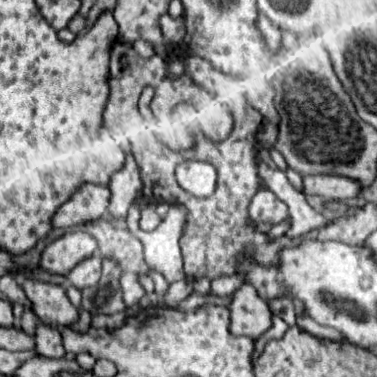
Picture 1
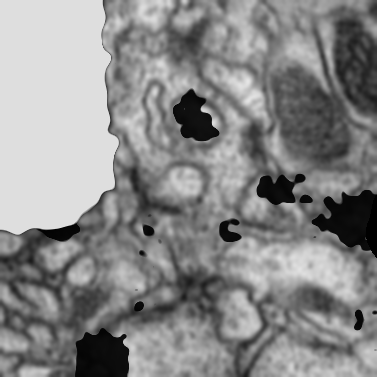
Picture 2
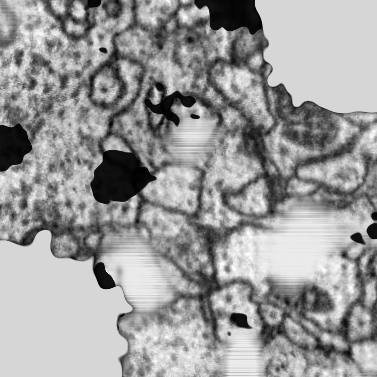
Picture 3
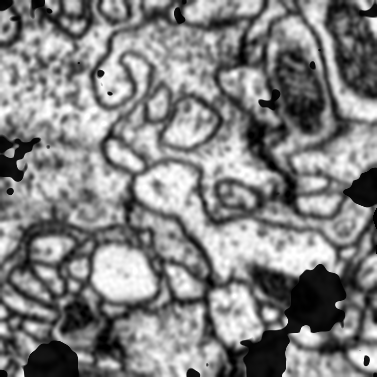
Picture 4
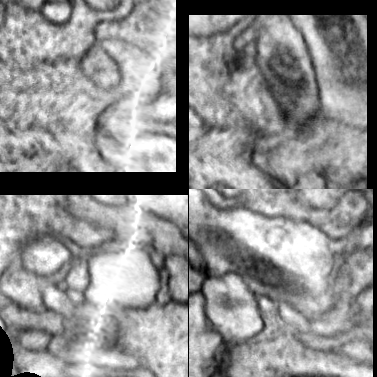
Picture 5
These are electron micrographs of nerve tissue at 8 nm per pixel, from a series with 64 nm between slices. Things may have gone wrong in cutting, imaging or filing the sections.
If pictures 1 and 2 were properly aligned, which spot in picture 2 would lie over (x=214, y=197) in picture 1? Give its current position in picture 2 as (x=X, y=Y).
(x=207, y=200)

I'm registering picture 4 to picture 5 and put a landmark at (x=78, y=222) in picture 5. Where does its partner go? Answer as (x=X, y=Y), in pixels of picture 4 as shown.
(x=81, y=209)

